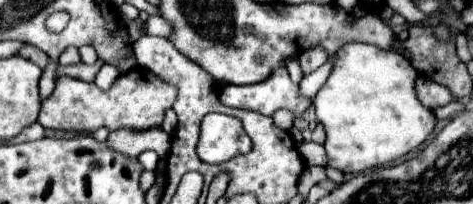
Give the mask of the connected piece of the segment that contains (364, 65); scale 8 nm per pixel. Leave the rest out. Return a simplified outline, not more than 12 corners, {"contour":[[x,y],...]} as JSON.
{"contour":[[341,45],[313,101],[329,167],[387,165],[431,135],[401,53]]}

